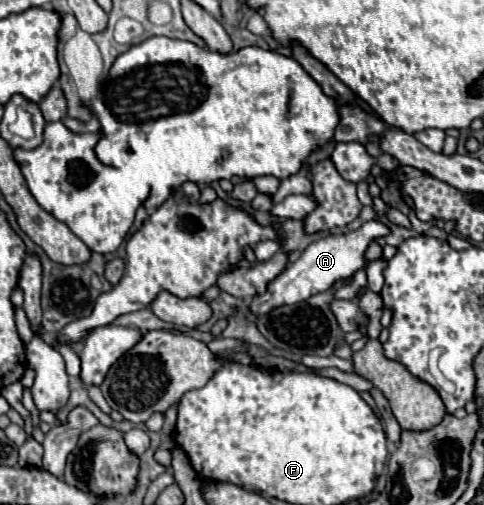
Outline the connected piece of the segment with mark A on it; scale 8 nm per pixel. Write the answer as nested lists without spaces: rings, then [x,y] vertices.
[[[378,219],[362,223],[356,231],[342,233],[342,235],[328,235],[320,241],[314,241],[306,247],[306,251],[298,257],[298,261],[288,263],[284,271],[268,283],[268,289],[264,295],[256,295],[250,303],[250,309],[254,315],[264,315],[280,305],[294,305],[298,301],[306,301],[306,297],[312,297],[314,293],[322,293],[332,289],[338,281],[350,279],[356,271],[366,267],[366,251],[370,243],[378,241],[380,237],[390,235],[390,227],[384,225]]]

